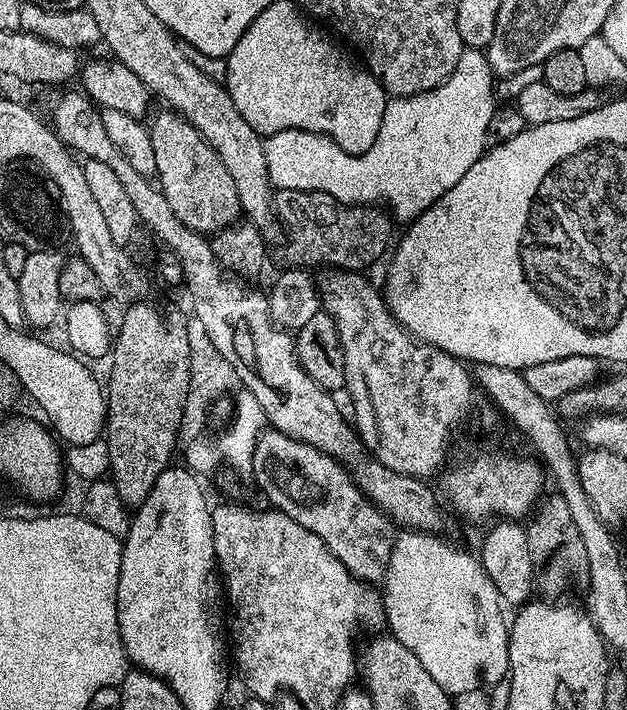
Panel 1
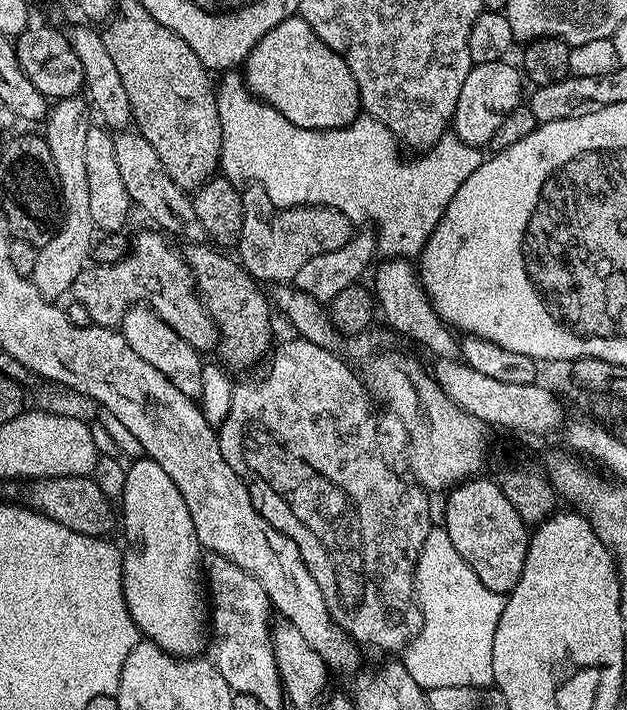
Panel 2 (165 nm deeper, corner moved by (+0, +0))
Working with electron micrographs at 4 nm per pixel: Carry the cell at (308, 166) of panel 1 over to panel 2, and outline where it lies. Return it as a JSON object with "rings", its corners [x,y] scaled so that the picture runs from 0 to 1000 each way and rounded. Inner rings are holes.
{"rings":[[[569,172],[553,180],[523,180],[518,186],[509,186],[499,180],[477,180],[469,177],[472,186],[472,203],[440,203],[440,217],[437,217],[437,231],[421,231],[421,228],[408,228],[405,237],[396,245],[396,256],[413,262],[418,268],[424,268],[424,273],[431,279],[431,285],[437,285],[445,293],[482,293],[496,290],[499,293],[528,293],[533,299],[542,299],[549,304],[557,304],[563,313],[574,313],[574,310],[595,310],[598,325],[603,328],[603,355],[612,363],[663,363],[673,351],[683,342],[683,337],[695,327],[702,308],[708,306],[708,299],[718,292],[721,280],[727,273],[737,269],[745,261],[746,252],[759,246],[759,238],[767,235],[769,217],[764,207],[748,207],[738,199],[729,194],[719,197],[697,196],[687,204],[689,208],[678,220],[670,220],[665,225],[643,225],[638,221],[638,208],[632,204],[632,197],[627,182],[617,173],[600,172],[595,173],[595,180],[589,186],[581,186],[579,173]]]}

